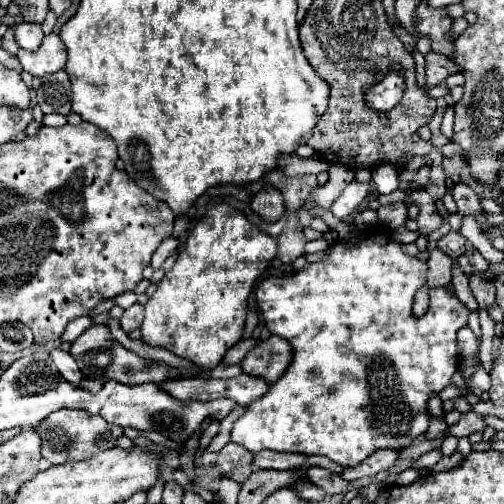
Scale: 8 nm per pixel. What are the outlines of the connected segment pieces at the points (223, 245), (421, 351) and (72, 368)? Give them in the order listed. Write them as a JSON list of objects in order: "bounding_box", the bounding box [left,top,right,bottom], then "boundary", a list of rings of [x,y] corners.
[{"bounding_box":[140,202,276,368],"boundary":[[[226,202],[212,206],[198,220],[184,244],[184,250],[178,254],[176,264],[164,274],[164,278],[158,282],[156,292],[146,302],[146,314],[140,324],[140,340],[148,346],[166,348],[172,354],[190,360],[198,368],[216,368],[222,362],[226,350],[242,340],[248,296],[256,278],[270,266],[274,256],[276,240],[254,228],[241,211]]]},{"bounding_box":[232,236,468,466],"boundary":[[[368,236],[358,242],[348,242],[348,240],[336,240],[334,244],[328,246],[324,260],[316,264],[308,264],[306,268],[290,274],[290,276],[268,276],[258,284],[256,290],[256,300],[262,308],[264,314],[264,326],[270,330],[270,334],[276,334],[292,344],[292,362],[286,368],[286,372],[268,388],[268,392],[250,404],[246,404],[246,412],[242,418],[238,418],[232,426],[232,442],[244,446],[252,454],[258,454],[260,450],[274,450],[274,452],[290,452],[290,454],[322,454],[328,456],[332,462],[340,466],[356,466],[362,460],[366,460],[370,454],[382,448],[390,450],[404,450],[408,448],[420,434],[428,430],[430,416],[428,416],[428,398],[432,392],[442,392],[454,372],[458,370],[458,350],[456,350],[456,332],[468,324],[468,310],[460,308],[460,300],[446,288],[430,288],[430,304],[424,316],[416,318],[412,312],[414,306],[414,294],[426,284],[426,272],[428,264],[422,262],[420,258],[412,258],[404,252],[402,242],[396,242],[392,236],[382,238],[382,236]]]},{"bounding_box":[50,348,82,386],"boundary":[[[60,348],[52,350],[50,356],[52,356],[52,362],[56,364],[58,372],[60,372],[72,386],[80,386],[80,382],[82,382],[82,372],[78,370],[76,360],[72,360],[72,356],[70,356],[68,352],[60,350]]]}]

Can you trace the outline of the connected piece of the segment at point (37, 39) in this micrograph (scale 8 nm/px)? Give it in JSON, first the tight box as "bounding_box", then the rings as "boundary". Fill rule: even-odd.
{"bounding_box":[16,22,44,50],"boundary":[[[20,22],[16,26],[16,42],[20,48],[24,50],[38,50],[40,44],[42,44],[42,38],[44,38],[44,32],[42,32],[42,26],[40,24],[30,24],[30,22]]]}

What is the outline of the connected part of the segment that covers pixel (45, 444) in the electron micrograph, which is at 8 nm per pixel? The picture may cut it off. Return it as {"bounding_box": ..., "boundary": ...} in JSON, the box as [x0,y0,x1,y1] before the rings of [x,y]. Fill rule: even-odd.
{"bounding_box":[36,410,124,464],"boundary":[[[60,410],[48,416],[48,420],[42,420],[36,428],[42,438],[42,456],[52,464],[64,464],[70,460],[86,460],[98,452],[116,448],[116,442],[120,436],[124,436],[124,428],[116,424],[108,424],[106,420],[100,420],[100,416],[88,416],[86,412],[76,410]]]}

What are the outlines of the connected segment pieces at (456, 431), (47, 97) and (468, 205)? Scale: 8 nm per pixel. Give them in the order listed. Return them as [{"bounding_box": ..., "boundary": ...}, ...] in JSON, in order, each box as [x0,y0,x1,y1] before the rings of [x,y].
[{"bounding_box":[450,410,486,438],"boundary":[[[470,410],[470,412],[462,414],[462,418],[460,418],[460,422],[456,426],[450,428],[450,434],[462,438],[462,436],[470,436],[472,432],[484,432],[484,428],[486,428],[484,418],[478,416],[474,410]]]},{"bounding_box":[36,70,70,114],"boundary":[[[58,70],[54,74],[46,74],[42,78],[42,86],[36,92],[38,106],[44,114],[70,114],[70,80],[66,70]]]},{"bounding_box":[452,182,494,232],"boundary":[[[464,182],[456,184],[452,196],[454,196],[456,204],[458,204],[458,214],[462,214],[462,216],[472,216],[472,218],[478,222],[478,226],[480,226],[482,232],[488,232],[490,228],[494,228],[494,224],[490,224],[490,222],[484,218],[484,210],[482,210],[480,198],[476,196],[476,192],[474,192],[468,184],[464,184]]]}]

